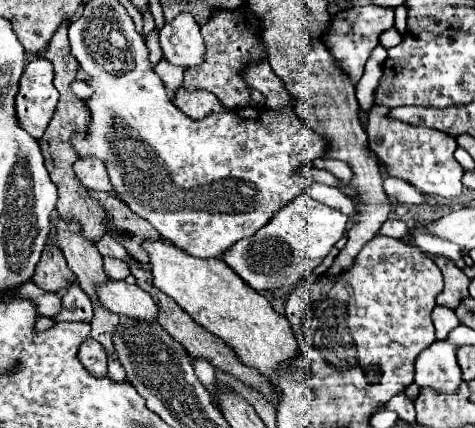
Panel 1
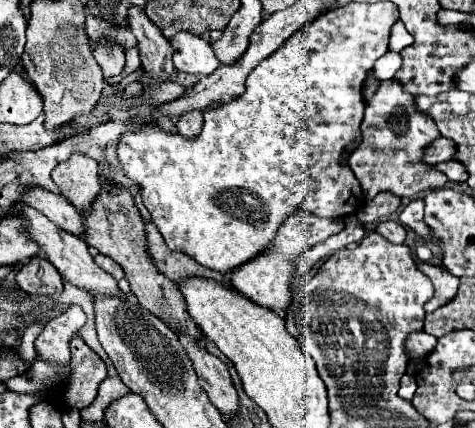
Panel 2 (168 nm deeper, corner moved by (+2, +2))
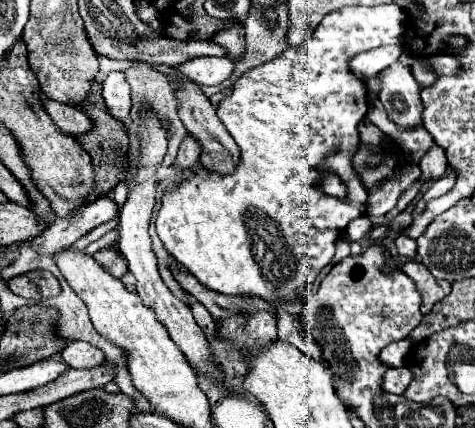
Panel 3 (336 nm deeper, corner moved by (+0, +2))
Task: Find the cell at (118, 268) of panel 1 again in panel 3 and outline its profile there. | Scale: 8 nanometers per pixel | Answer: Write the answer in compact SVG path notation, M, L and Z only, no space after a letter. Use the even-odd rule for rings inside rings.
M112 248L100 250L100 252L96 252L94 256L96 256L96 260L98 260L100 264L104 264L104 268L106 268L112 276L116 276L116 278L122 278L122 276L128 272L126 258L124 258L120 252L112 250Z

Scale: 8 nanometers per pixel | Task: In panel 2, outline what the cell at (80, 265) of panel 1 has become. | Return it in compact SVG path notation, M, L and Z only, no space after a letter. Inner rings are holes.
M32 188L22 196L22 202L40 210L46 218L58 224L58 228L86 240L86 230L84 230L80 212L62 194L54 194L42 188Z

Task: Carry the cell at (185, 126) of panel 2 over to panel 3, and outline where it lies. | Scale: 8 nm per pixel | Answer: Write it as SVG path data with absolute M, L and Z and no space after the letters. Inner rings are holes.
M190 136L184 138L184 142L180 144L180 150L178 150L178 156L174 160L172 166L180 168L180 170L188 170L196 164L196 140L192 140Z

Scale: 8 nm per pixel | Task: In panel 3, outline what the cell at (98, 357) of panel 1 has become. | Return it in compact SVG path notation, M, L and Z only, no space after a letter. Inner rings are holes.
M70 342L64 350L62 350L62 360L70 366L70 368L94 368L96 364L104 362L104 352L96 346L92 346L90 342Z

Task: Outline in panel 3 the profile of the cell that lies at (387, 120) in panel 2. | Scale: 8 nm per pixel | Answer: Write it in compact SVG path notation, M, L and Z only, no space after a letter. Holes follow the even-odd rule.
M396 62L380 74L380 80L378 100L386 108L388 118L404 126L420 124L420 86L412 78L410 66Z

